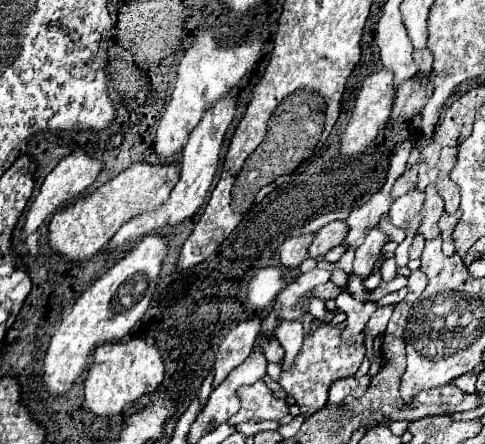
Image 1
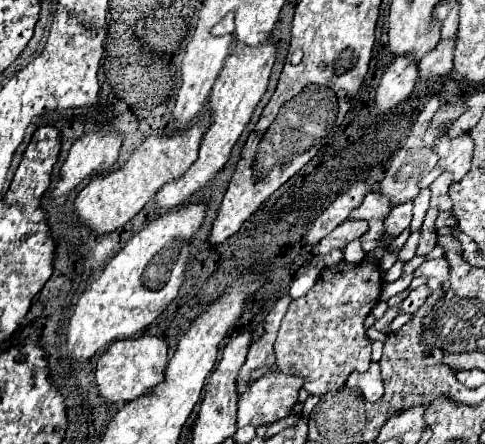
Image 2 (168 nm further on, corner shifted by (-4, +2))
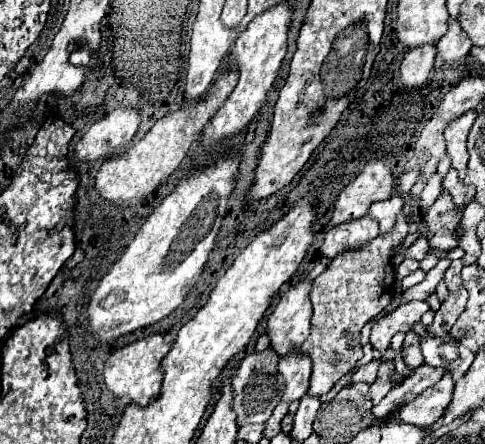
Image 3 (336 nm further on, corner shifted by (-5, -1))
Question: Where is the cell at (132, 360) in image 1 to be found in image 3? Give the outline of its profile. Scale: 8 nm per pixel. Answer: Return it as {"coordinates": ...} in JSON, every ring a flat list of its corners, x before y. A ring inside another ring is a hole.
{"coordinates":[[155,333,143,339,137,339,125,347,115,349,109,359,105,361,105,385,111,393,115,393,117,397,125,397,129,395,133,403,137,405,147,405,149,399,153,399,155,395,159,395,161,389,161,381,163,381,163,371,161,371,161,359,169,353,169,343,165,341,163,335]]}

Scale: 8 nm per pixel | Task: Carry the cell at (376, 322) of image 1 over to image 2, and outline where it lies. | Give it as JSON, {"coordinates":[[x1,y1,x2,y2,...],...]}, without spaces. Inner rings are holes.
{"coordinates":[[420,286,420,288,412,290,412,292,408,294,408,298,402,300,400,310,402,310,404,314,414,314,414,312,424,304,424,300,428,298,428,294,430,294,430,290,428,290,426,286]]}

